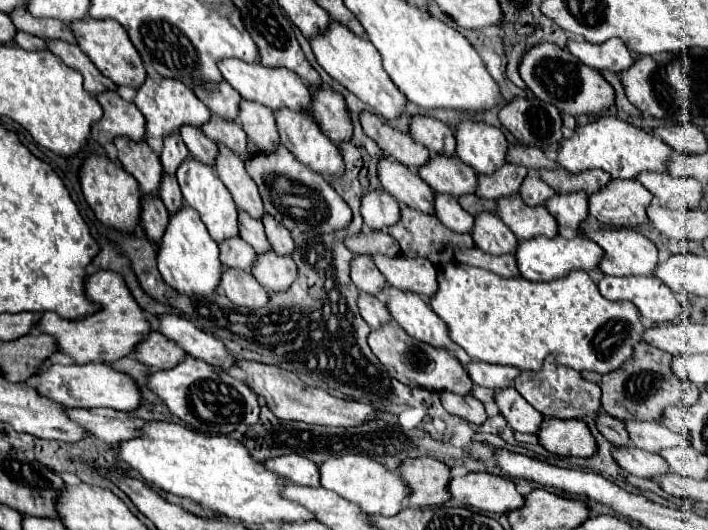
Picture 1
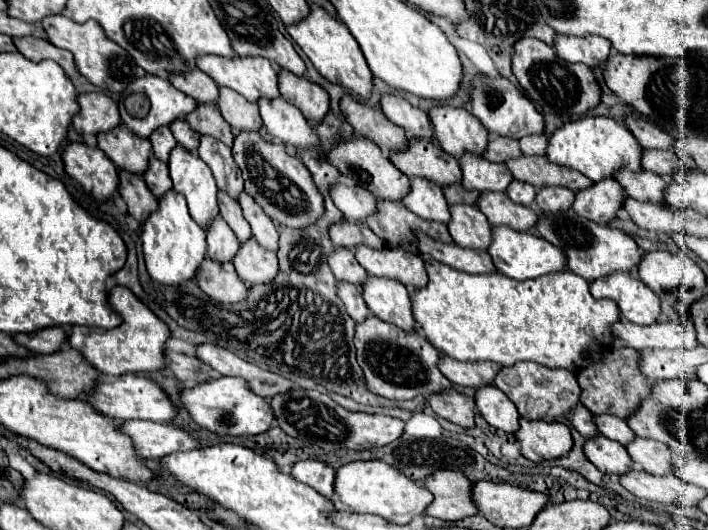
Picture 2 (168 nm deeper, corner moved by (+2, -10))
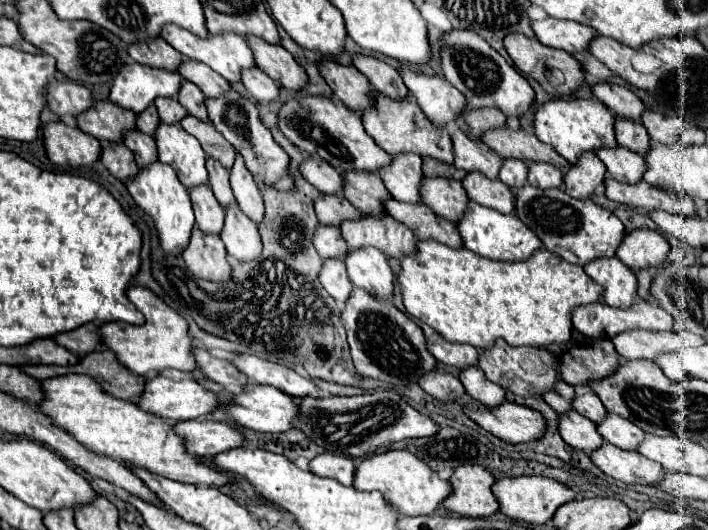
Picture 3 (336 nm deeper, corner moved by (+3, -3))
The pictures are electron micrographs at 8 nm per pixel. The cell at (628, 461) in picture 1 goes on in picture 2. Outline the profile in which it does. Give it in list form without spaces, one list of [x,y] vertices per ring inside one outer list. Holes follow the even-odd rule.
[[[605,436],[589,438],[585,444],[587,458],[603,472],[603,474],[627,474],[631,468],[635,468],[635,462],[629,458],[627,450]]]

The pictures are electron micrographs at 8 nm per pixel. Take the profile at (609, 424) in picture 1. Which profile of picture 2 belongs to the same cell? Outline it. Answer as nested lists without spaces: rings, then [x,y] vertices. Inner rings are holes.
[[[577,406],[571,414],[571,422],[573,426],[579,430],[581,436],[587,436],[587,438],[593,438],[599,434],[597,430],[597,424],[593,422],[593,414],[589,414],[589,410],[585,406]]]

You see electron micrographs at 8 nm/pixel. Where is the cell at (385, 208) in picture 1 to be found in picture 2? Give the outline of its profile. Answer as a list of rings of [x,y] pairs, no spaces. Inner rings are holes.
[[[337,184],[331,190],[335,206],[345,214],[347,222],[361,222],[377,212],[377,198],[369,190],[355,184]]]

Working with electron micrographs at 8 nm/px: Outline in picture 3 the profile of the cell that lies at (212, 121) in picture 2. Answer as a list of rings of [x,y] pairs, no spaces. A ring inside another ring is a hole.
[[[182,81],[182,87],[178,91],[180,105],[194,117],[206,121],[204,117],[204,93],[190,81]]]

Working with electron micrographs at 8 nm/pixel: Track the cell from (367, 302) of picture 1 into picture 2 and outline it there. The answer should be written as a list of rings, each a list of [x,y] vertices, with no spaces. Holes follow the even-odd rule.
[[[337,282],[337,286],[339,286],[339,298],[343,300],[347,314],[355,322],[363,322],[369,316],[369,308],[365,306],[365,302],[361,298],[361,290],[349,282]]]

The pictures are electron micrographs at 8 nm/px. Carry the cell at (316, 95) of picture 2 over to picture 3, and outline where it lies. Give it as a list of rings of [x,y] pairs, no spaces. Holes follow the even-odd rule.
[[[246,37],[252,53],[256,55],[256,65],[278,85],[300,91],[306,85],[304,69],[294,61],[294,57],[282,47],[268,43],[260,37]]]

